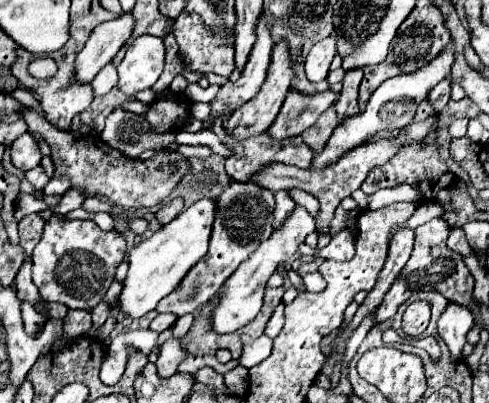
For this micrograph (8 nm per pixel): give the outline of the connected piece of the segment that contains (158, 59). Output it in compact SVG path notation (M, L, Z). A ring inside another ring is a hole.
M151 34L139 36L129 44L123 62L117 66L119 88L127 96L151 88L159 80L163 66L165 66L163 38Z

